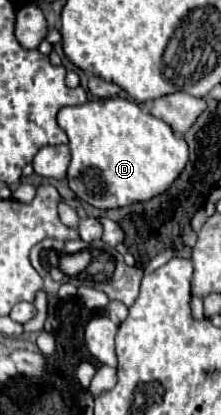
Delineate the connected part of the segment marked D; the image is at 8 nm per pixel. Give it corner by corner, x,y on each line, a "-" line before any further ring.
126,98
90,100
58,112
58,126
68,134
72,162
68,166
70,190
94,208
124,208
166,192
188,164
188,144
172,128
142,112

